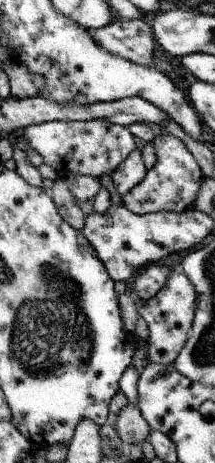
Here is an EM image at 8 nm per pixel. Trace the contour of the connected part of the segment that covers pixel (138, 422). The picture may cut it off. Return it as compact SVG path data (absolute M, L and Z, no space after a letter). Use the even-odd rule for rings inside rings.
M128 405L118 414L115 429L126 447L149 439L151 427L137 406Z

